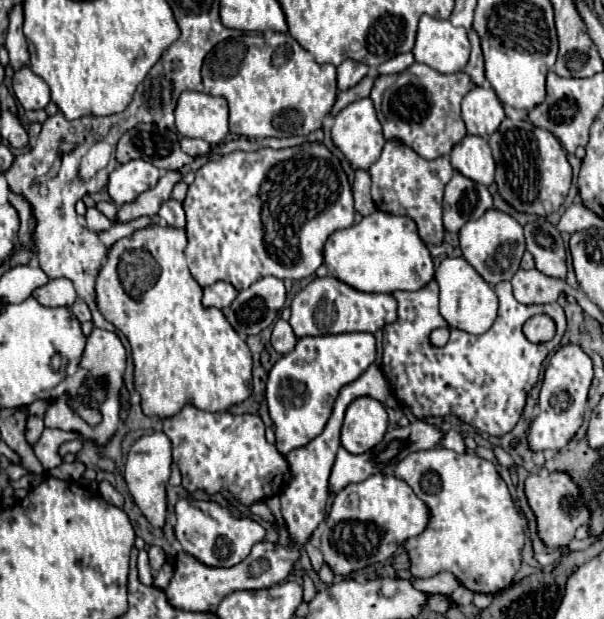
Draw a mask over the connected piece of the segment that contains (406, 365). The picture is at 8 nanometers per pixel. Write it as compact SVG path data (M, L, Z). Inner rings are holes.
M431 280L417 292L393 294L399 302L399 310L397 320L383 328L381 368L399 402L417 418L455 414L463 422L491 436L503 436L517 424L525 408L527 392L535 386L543 360L559 348L567 322L563 308L557 302L533 306L517 302L511 292L511 282L499 282L495 286L495 294L499 296L499 314L495 324L479 336L463 330L451 330L449 344L443 348L433 346L429 340L429 334L435 328L447 326L439 314L437 282ZM535 314L547 314L557 324L557 334L547 344L531 344L521 332L525 320Z

